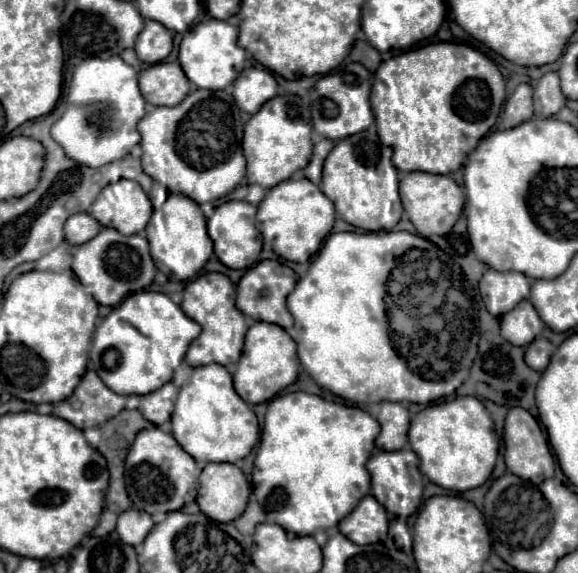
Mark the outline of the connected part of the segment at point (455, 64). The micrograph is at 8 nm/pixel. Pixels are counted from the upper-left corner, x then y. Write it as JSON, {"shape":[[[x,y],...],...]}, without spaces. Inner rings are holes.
{"shape":[[[447,41],[431,42],[381,62],[371,90],[377,134],[383,146],[393,148],[395,168],[401,172],[421,170],[429,174],[451,174],[459,170],[465,156],[495,124],[505,99],[505,80],[497,66],[479,50]],[[471,78],[479,78],[487,84],[487,100],[493,107],[491,116],[479,122],[459,118],[451,104],[455,90]]]}

